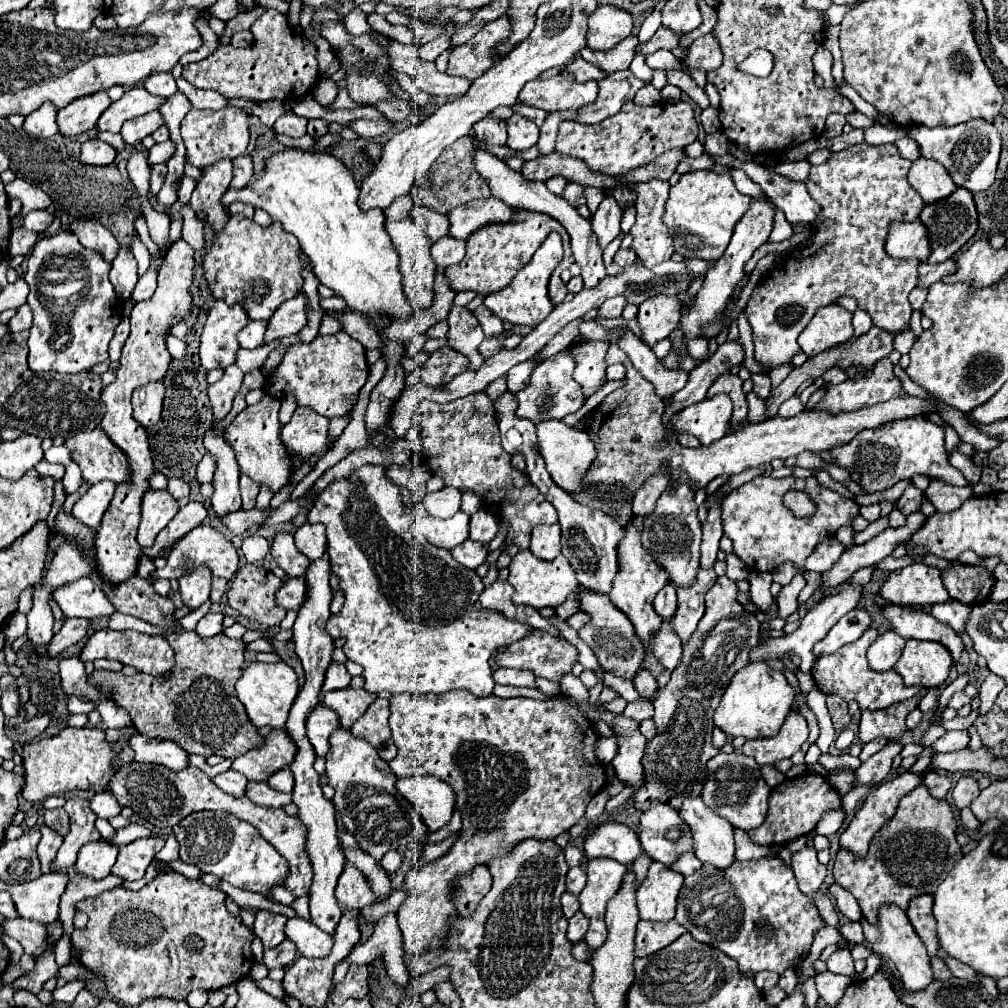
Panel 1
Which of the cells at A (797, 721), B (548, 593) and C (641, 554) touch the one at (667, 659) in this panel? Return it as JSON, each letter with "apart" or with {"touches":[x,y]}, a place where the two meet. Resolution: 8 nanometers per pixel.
{"A":"apart","B":"apart","C":{"touches":[656,632]}}

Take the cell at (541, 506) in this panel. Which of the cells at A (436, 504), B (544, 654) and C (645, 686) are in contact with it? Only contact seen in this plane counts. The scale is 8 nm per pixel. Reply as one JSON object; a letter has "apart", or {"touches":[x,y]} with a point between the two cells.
{"A":{"touches":[453,487]},"B":"apart","C":"apart"}

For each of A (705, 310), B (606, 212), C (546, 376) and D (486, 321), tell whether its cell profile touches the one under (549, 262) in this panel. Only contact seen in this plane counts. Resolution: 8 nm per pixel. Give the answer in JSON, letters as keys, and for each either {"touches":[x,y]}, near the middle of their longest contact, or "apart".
{"A":"apart","B":"apart","C":"apart","D":{"touches":[492,312]}}

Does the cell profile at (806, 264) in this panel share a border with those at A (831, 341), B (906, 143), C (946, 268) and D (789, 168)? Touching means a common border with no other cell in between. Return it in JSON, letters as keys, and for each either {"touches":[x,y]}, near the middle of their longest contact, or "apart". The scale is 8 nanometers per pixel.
{"A":{"touches":[809,323]},"B":{"touches":[901,154]},"C":{"touches":[918,273]},"D":{"touches":[808,173]}}

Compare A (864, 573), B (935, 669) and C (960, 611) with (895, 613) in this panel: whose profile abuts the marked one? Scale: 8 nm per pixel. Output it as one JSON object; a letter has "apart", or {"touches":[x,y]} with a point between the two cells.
{"A":"apart","B":{"touches":[935,642]},"C":{"touches":[939,621]}}

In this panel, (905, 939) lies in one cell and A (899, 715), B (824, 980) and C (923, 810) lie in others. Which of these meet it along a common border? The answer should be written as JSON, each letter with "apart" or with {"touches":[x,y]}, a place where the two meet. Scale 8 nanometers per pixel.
{"A":"apart","B":"apart","C":{"touches":[877,911]}}

